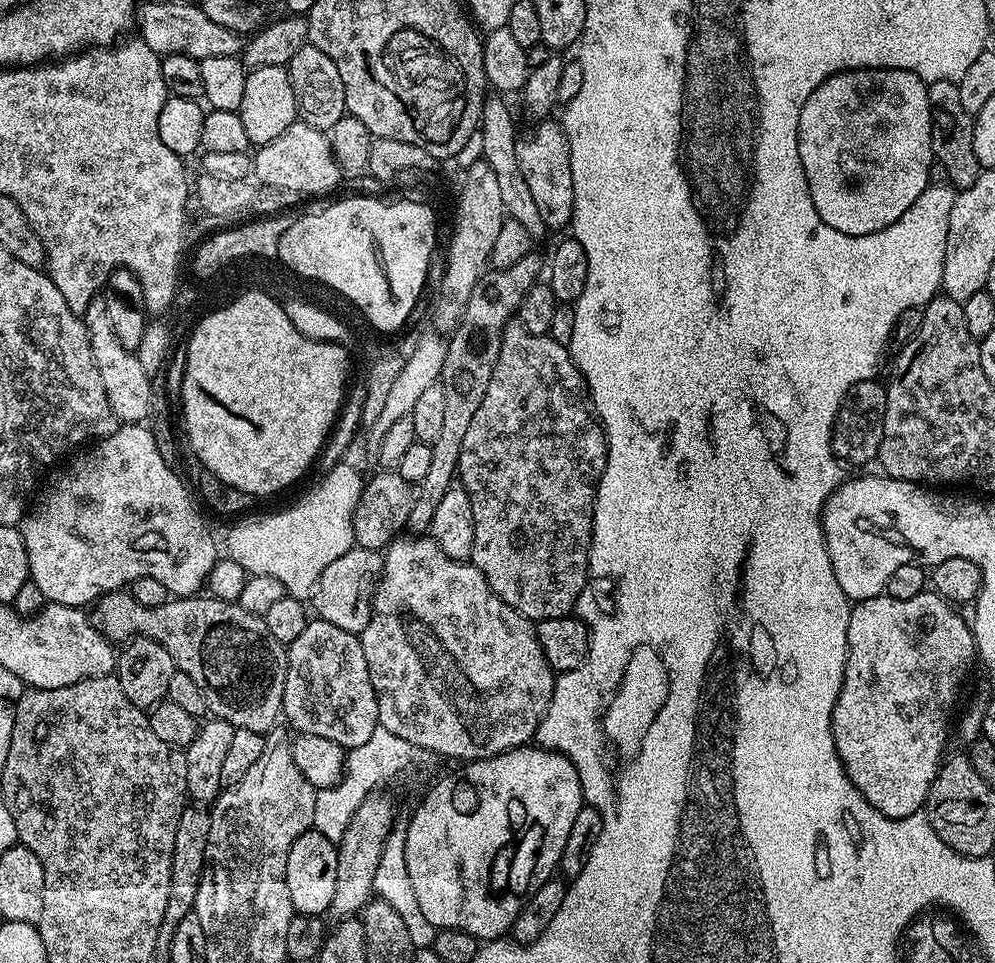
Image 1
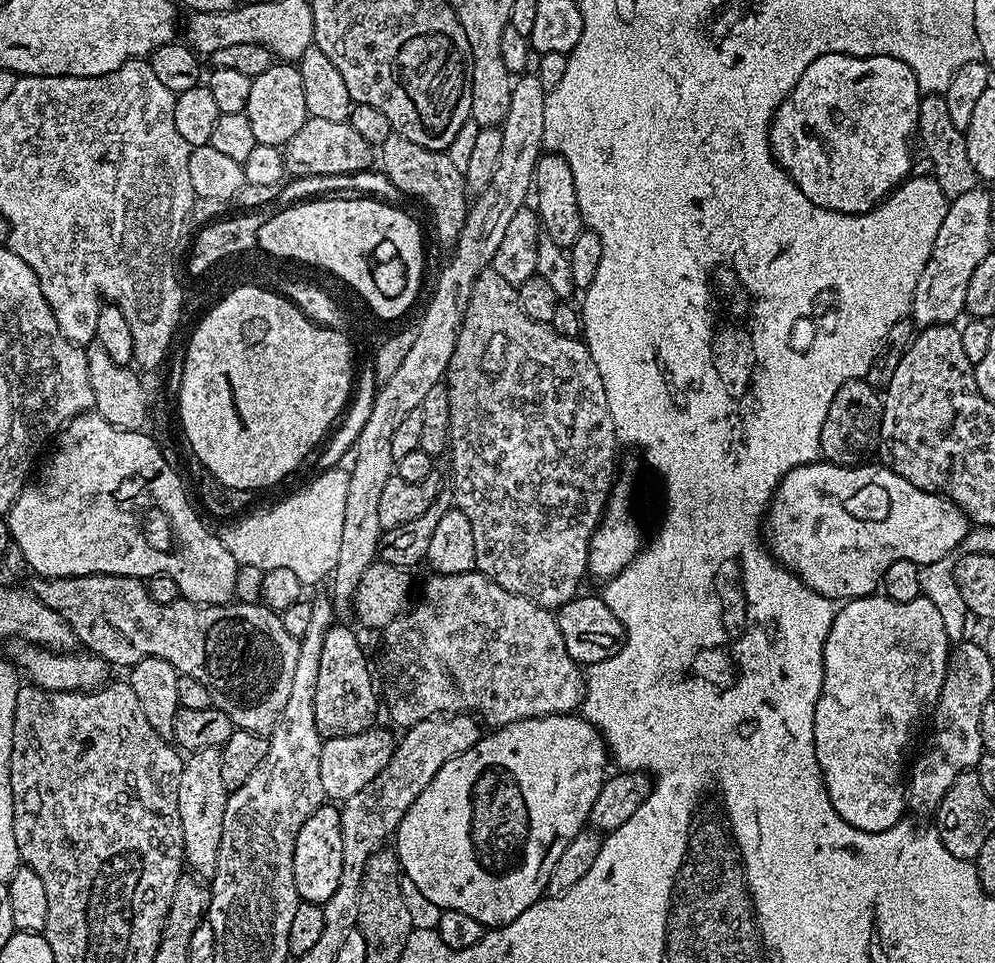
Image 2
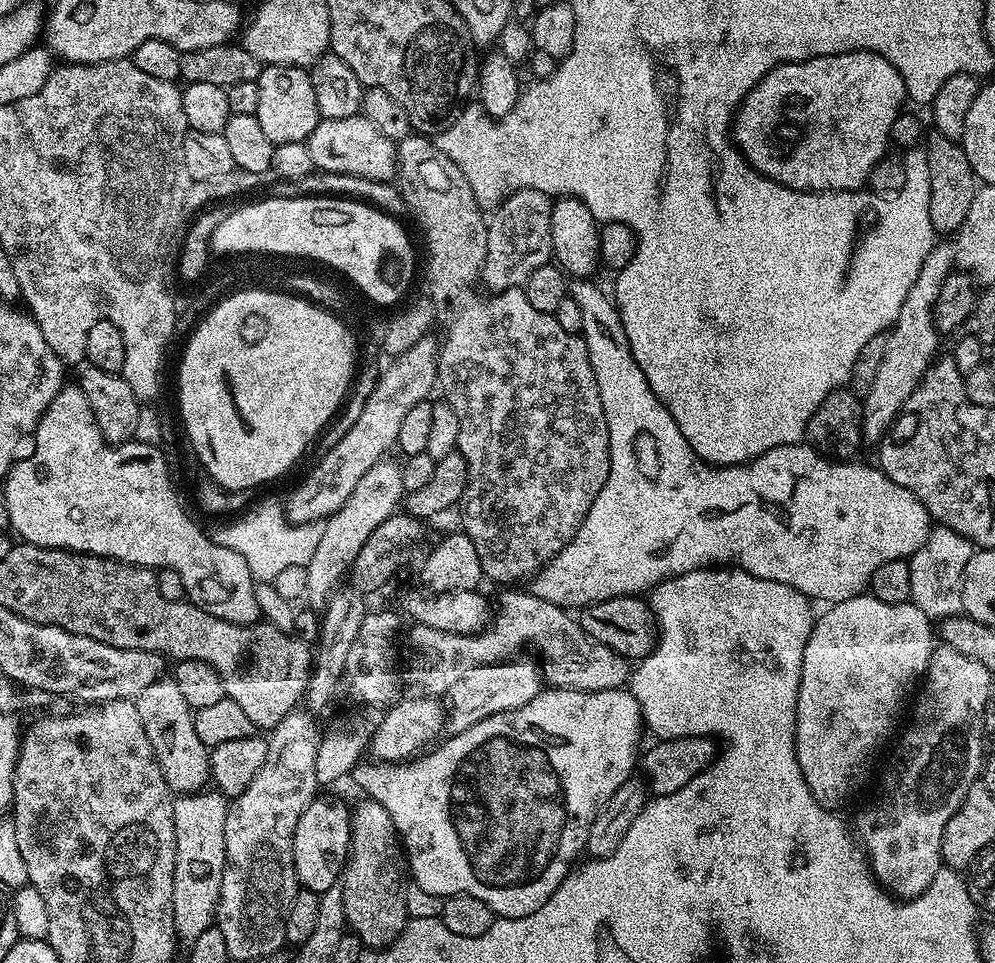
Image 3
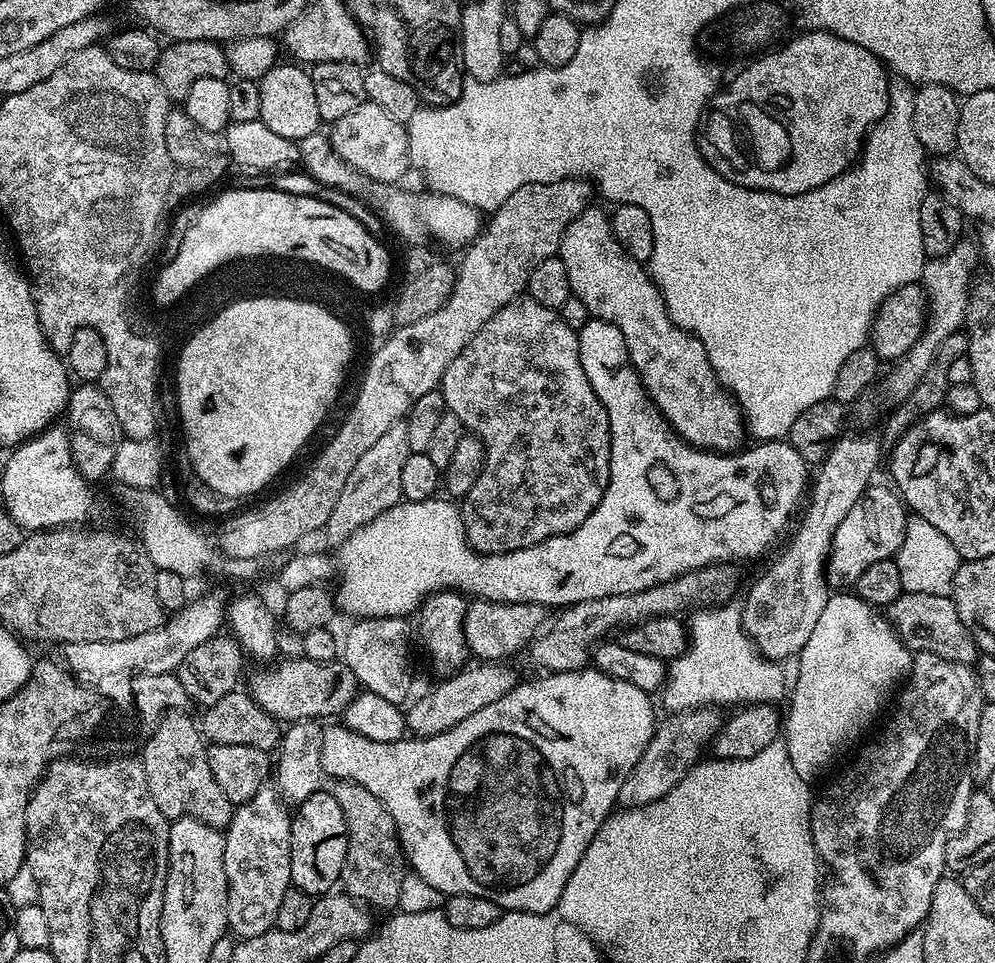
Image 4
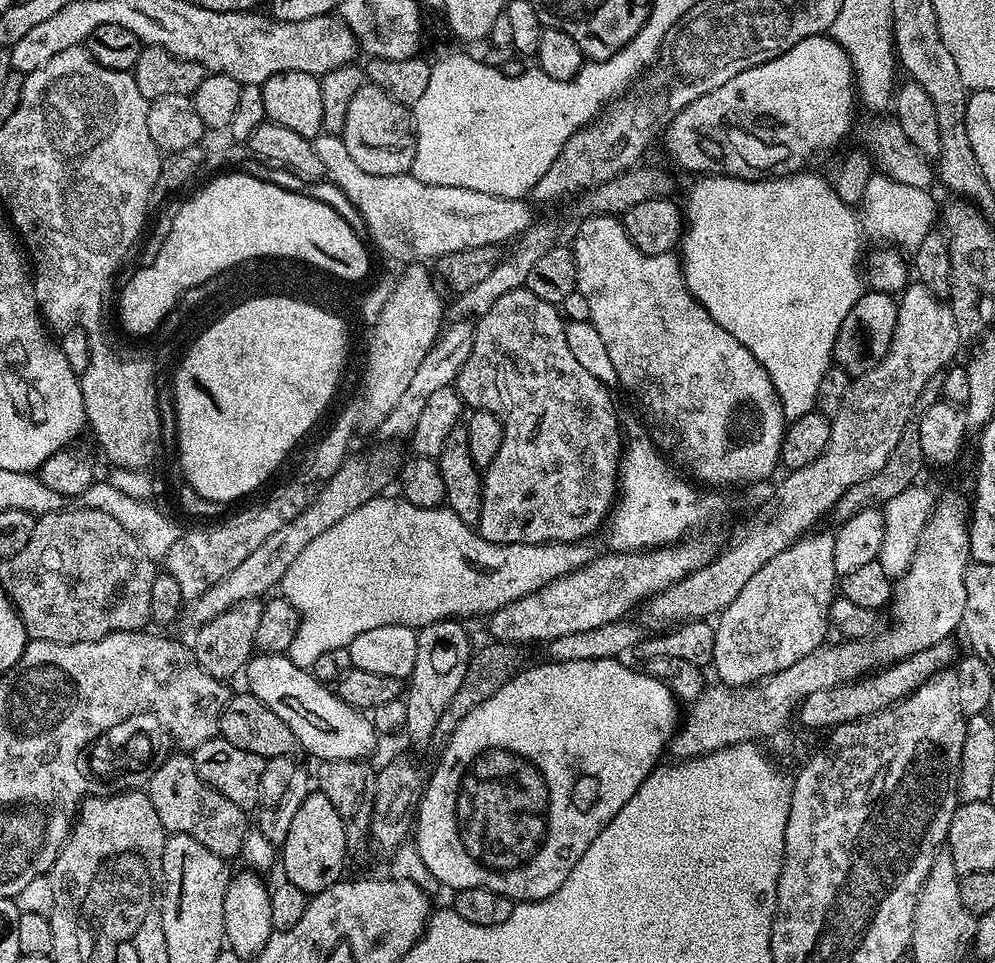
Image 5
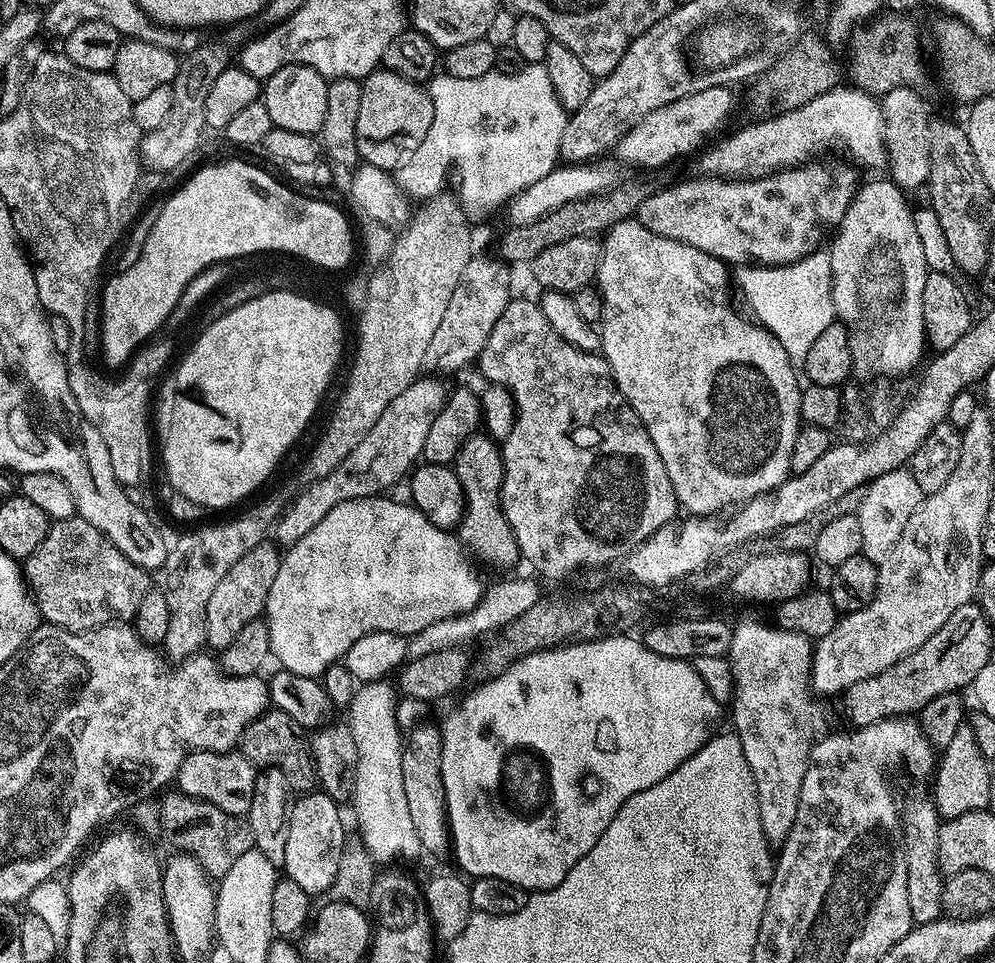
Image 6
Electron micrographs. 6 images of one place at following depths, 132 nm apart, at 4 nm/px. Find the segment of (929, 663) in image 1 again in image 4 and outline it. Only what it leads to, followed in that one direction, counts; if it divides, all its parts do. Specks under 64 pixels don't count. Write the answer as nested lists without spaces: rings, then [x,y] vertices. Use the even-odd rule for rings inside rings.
[[[848,590],[829,595],[814,631],[795,661],[796,685],[790,688],[792,705],[788,708],[788,716],[786,712],[782,720],[782,739],[798,775],[806,781],[815,782],[847,748],[855,749],[865,739],[864,731],[875,722],[884,703],[893,699],[902,681],[911,673],[913,655],[887,619],[861,596]]]

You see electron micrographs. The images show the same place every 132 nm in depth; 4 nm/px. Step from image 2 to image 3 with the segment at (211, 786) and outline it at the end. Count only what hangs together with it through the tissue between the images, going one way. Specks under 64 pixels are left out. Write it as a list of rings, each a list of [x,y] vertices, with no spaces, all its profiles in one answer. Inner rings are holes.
[[[201,790],[180,794],[174,800],[174,842],[176,861],[174,862],[174,926],[181,941],[191,942],[202,934],[202,930],[213,927],[216,908],[220,905],[220,887],[224,877],[226,858],[226,814],[229,797],[215,790]]]

